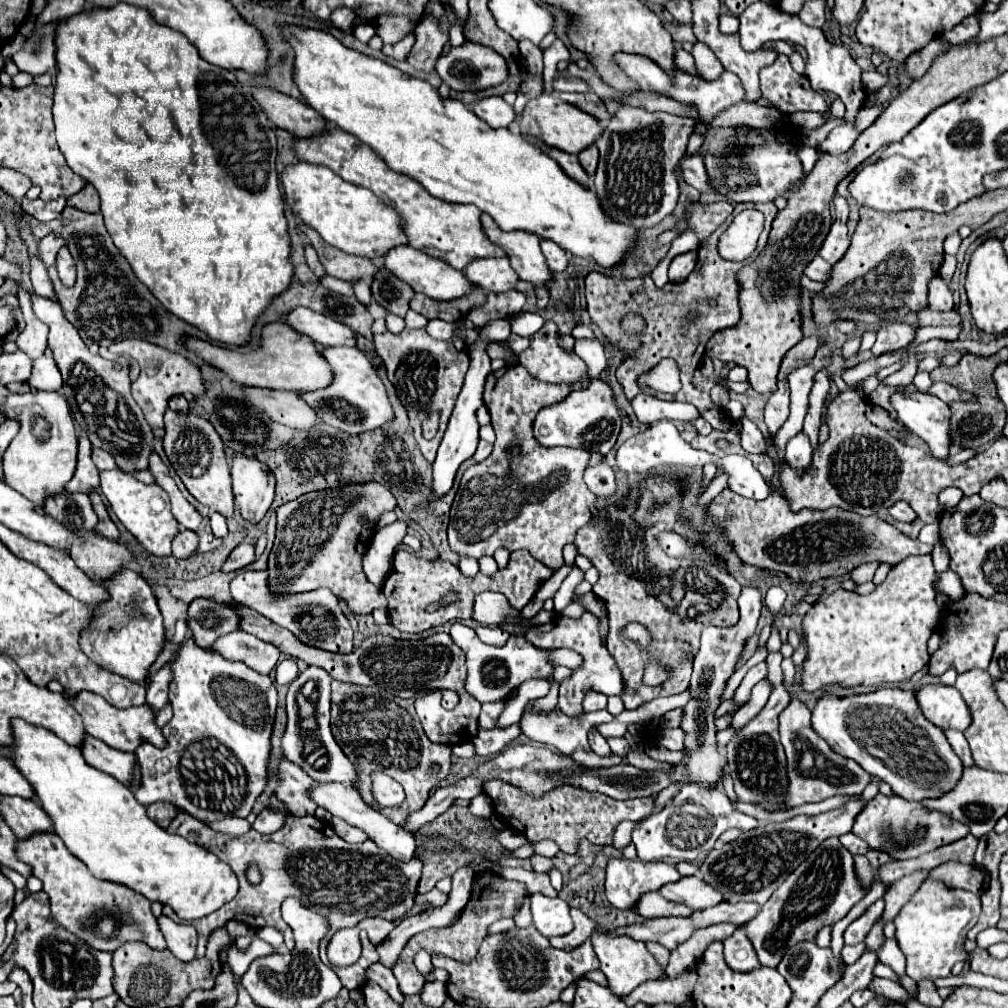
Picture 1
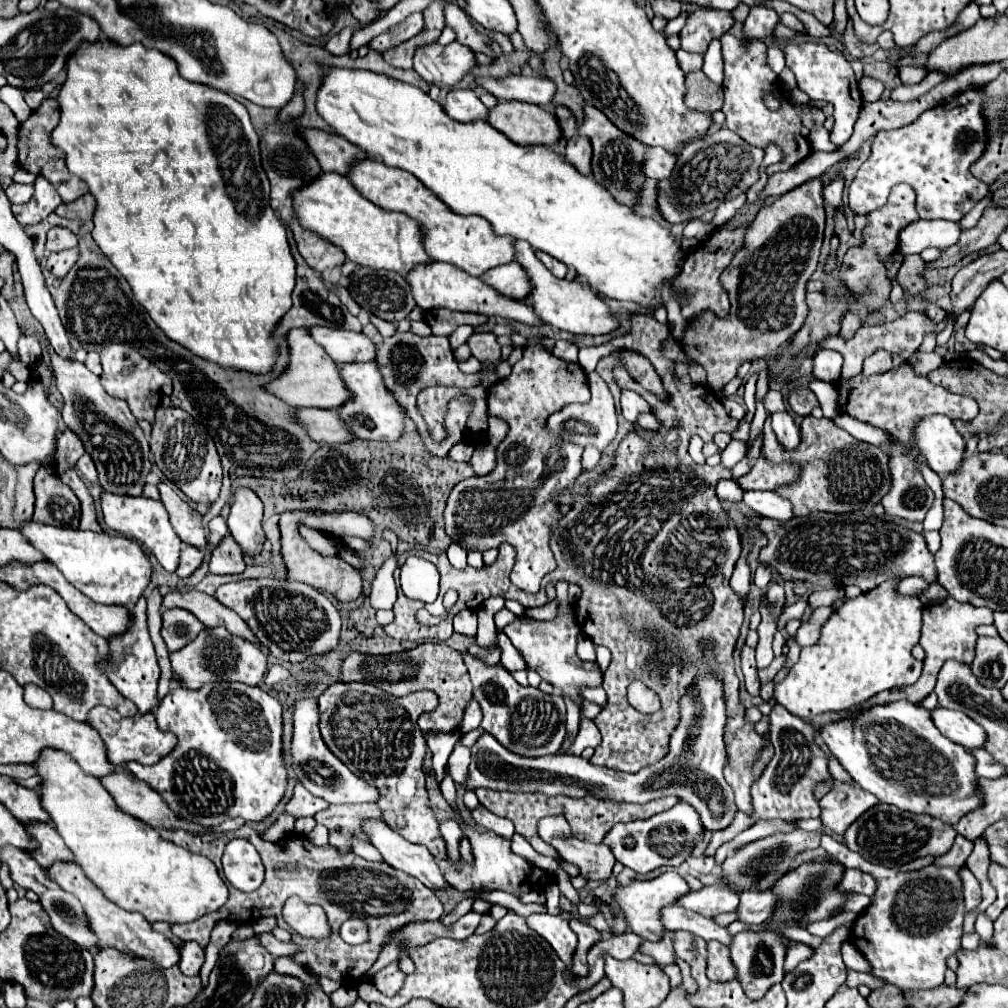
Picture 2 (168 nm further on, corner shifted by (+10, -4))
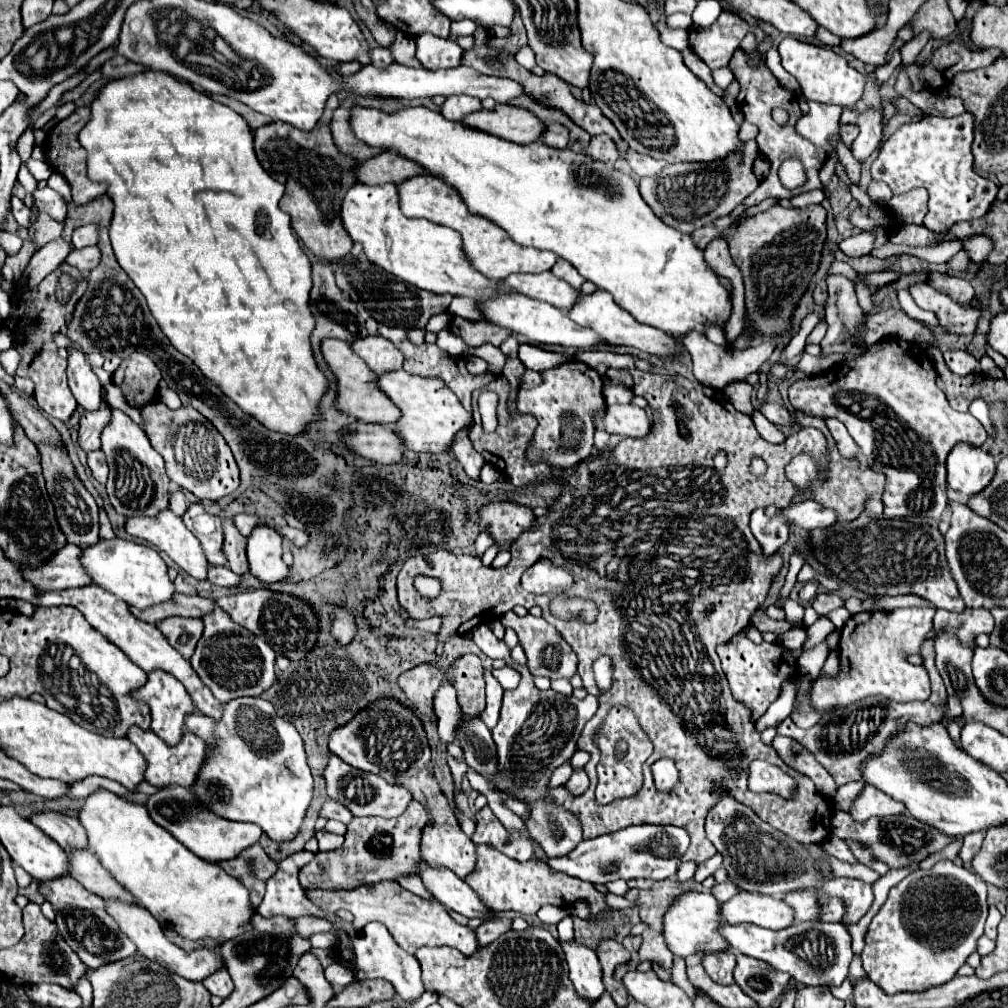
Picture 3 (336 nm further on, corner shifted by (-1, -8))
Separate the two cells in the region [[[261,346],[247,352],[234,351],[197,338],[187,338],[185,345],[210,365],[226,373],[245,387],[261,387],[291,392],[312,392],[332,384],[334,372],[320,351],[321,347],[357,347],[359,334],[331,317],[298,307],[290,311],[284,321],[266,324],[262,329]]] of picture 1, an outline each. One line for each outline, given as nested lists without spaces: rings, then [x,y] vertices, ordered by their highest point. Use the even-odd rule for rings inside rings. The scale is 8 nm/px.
[[[307,307],[294,308],[286,315],[284,322],[299,333],[310,337],[317,346],[357,347],[359,334],[356,331]]]
[[[284,321],[266,324],[262,329],[261,346],[247,352],[234,351],[197,338],[187,338],[185,345],[210,365],[226,373],[245,387],[261,387],[291,392],[312,392],[332,384],[334,372],[317,343],[299,333]]]

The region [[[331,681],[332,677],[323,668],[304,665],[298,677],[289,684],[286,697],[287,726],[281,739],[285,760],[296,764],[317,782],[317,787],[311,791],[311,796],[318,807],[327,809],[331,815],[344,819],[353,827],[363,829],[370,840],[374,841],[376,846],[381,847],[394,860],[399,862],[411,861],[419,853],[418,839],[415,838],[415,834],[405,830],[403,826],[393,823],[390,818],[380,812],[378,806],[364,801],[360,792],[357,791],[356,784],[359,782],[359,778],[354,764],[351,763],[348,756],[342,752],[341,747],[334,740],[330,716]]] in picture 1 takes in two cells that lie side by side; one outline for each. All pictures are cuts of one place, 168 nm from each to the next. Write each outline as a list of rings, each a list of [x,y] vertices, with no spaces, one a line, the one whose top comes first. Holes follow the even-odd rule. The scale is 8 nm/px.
[[[304,665],[298,677],[289,684],[286,697],[287,726],[281,739],[284,756],[285,760],[303,769],[317,784],[341,783],[355,786],[359,778],[354,764],[342,752],[331,731],[331,681],[332,677],[323,668]]]
[[[341,783],[317,784],[317,787],[311,791],[311,796],[318,807],[327,809],[331,815],[344,819],[353,827],[363,829],[370,840],[374,841],[376,846],[381,847],[386,854],[392,856],[394,860],[407,862],[418,855],[418,839],[415,838],[415,834],[405,830],[403,826],[393,823],[390,818],[380,812],[378,806],[364,801],[360,792],[357,791],[356,785]]]

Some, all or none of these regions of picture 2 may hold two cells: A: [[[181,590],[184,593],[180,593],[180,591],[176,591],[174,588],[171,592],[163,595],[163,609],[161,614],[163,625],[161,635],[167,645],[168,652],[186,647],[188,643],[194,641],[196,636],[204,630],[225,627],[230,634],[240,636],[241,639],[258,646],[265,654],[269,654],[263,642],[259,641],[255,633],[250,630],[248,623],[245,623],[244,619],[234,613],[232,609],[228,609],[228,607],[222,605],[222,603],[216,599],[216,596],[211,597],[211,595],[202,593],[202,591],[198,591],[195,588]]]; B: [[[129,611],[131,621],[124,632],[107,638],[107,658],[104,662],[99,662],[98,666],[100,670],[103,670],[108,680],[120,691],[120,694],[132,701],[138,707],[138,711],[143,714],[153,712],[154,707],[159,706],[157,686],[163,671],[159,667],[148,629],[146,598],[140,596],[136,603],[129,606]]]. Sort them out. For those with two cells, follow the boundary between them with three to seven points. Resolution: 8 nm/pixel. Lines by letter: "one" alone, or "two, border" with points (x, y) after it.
A: two, border (163, 609), (173, 607), (186, 608), (207, 629)
B: one

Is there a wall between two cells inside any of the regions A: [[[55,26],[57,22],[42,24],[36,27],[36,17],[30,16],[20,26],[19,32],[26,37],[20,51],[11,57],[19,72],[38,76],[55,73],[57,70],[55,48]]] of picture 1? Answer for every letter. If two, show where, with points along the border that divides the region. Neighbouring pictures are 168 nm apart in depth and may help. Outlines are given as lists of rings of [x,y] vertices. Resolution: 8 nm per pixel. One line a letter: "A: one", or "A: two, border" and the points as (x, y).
A: one

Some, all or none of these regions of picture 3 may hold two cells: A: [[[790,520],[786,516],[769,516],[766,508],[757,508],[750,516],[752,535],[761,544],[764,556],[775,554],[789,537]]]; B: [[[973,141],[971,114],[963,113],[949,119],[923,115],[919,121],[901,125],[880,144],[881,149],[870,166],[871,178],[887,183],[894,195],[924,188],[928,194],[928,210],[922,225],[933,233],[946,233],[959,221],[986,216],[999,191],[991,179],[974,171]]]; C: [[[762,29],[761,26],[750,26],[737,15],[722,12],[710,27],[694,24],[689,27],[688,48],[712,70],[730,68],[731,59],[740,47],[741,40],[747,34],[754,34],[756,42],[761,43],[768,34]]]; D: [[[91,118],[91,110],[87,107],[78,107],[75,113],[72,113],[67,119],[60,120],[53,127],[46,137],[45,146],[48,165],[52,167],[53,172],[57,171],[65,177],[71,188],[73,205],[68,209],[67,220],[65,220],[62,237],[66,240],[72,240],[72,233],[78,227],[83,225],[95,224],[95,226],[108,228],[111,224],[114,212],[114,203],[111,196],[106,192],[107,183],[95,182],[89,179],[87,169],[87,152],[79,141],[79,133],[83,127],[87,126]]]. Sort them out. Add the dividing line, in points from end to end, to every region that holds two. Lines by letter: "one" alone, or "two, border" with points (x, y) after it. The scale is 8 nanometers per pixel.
A: one
B: one
C: one
D: two, border (105, 192), (84, 204), (73, 205)

